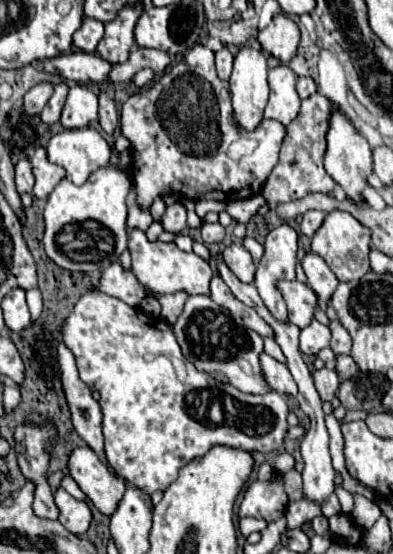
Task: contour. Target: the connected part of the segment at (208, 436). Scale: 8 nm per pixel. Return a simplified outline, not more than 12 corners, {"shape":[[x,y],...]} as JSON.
{"shape":[[99,290],[61,328],[105,456],[163,492],[215,444],[269,454],[281,394],[199,372],[171,324]]}

